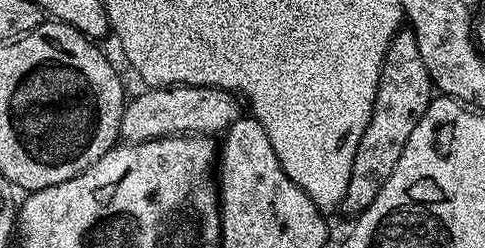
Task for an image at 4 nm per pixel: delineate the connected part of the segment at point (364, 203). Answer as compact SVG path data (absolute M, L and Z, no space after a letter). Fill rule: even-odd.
M402 28L393 36L384 57L378 92L374 96L372 119L370 124L366 124L366 132L362 132L362 140L358 140L354 164L350 168L350 184L340 205L343 213L359 216L366 208L370 208L370 204L374 204L374 196L378 196L382 184L386 184L394 168L398 168L402 148L406 148L410 132L415 131L417 121L422 120L433 97L434 87L426 72L426 64L422 64L418 40L411 28Z

